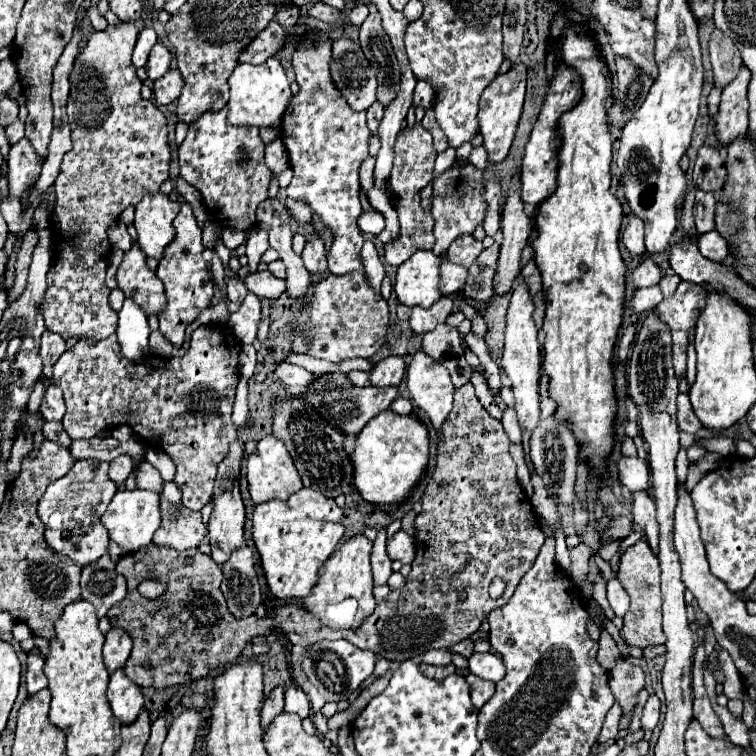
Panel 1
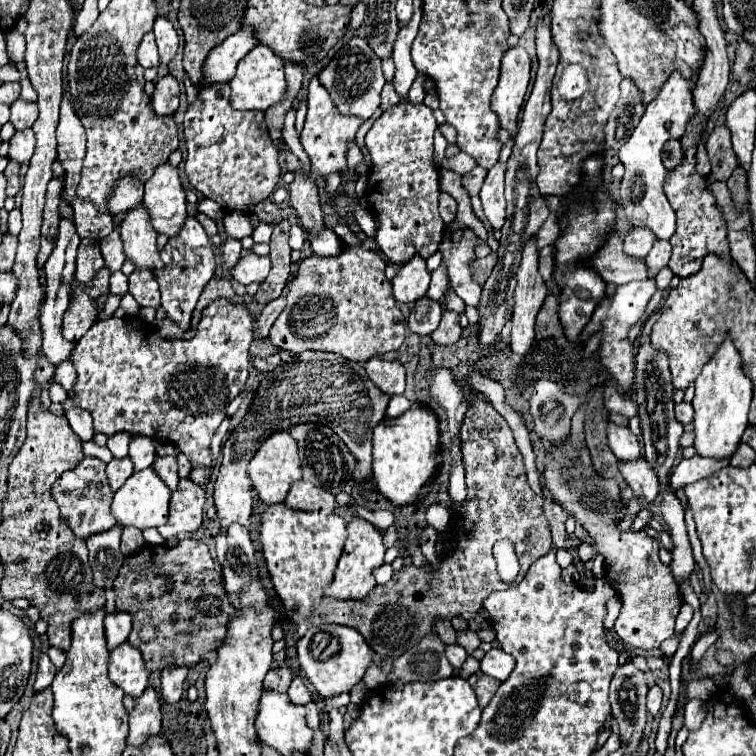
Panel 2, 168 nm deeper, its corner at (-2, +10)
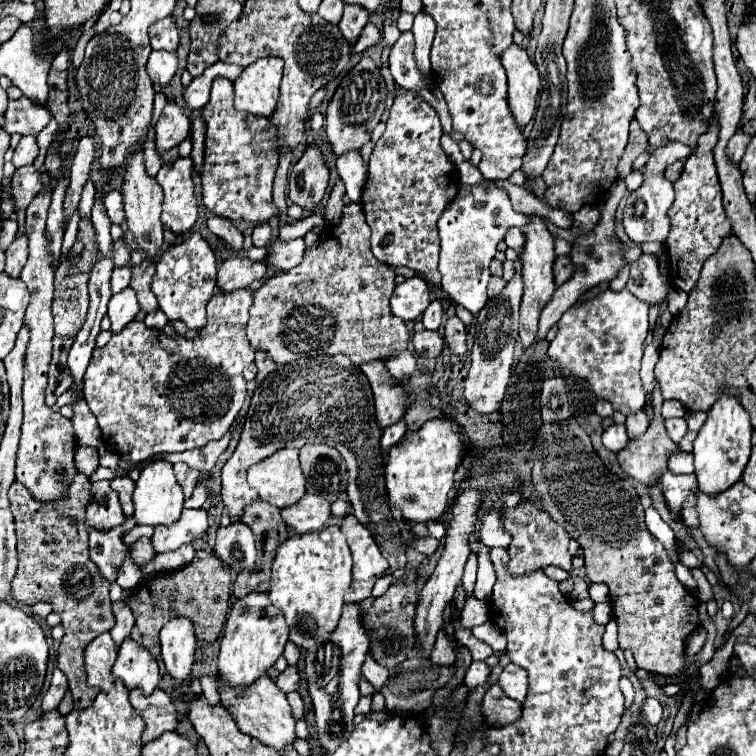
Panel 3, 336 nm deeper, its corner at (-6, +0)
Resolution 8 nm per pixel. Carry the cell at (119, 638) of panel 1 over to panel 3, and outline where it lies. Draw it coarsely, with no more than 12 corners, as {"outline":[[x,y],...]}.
{"outline":[[124,602],[112,604],[116,624],[110,630],[116,648],[134,628],[132,610]]}

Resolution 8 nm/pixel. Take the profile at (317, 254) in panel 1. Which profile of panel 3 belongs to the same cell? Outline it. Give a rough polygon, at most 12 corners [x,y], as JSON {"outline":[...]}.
{"outline":[[308,146],[290,170],[288,196],[318,212],[328,186],[320,150]]}

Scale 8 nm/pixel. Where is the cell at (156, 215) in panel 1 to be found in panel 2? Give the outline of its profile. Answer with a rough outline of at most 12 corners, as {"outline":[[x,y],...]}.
{"outline":[[168,162],[146,180],[144,206],[158,234],[186,220],[186,192]]}

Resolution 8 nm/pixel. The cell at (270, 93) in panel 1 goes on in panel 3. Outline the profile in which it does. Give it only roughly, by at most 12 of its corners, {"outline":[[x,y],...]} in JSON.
{"outline":[[260,58],[234,82],[234,106],[270,118],[280,100],[280,58]]}

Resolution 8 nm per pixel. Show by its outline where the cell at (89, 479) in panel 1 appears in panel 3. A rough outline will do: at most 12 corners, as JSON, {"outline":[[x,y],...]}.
{"outline":[[108,480],[92,486],[86,524],[110,530],[126,520]]}

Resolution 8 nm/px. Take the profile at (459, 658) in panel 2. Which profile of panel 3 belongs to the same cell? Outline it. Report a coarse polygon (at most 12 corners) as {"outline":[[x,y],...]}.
{"outline":[[476,662],[466,668],[464,684],[476,688],[486,682],[490,668]]}

